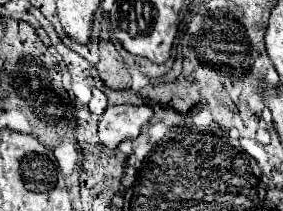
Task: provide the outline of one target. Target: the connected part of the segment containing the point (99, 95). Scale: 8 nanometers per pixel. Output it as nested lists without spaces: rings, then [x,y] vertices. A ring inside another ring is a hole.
[[[92,89],[92,99],[90,99],[90,103],[88,103],[90,113],[94,113],[94,115],[102,115],[104,109],[106,109],[106,105],[108,105],[106,95],[104,95],[100,89]]]

